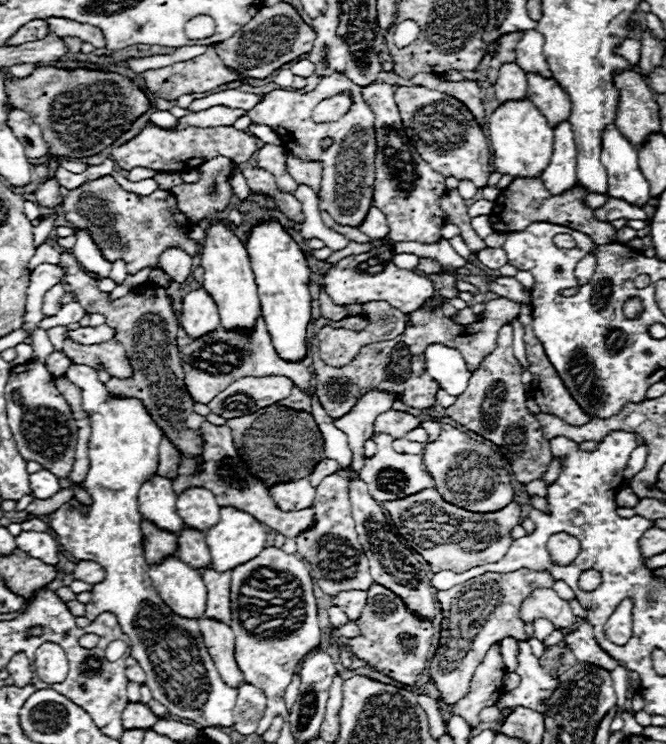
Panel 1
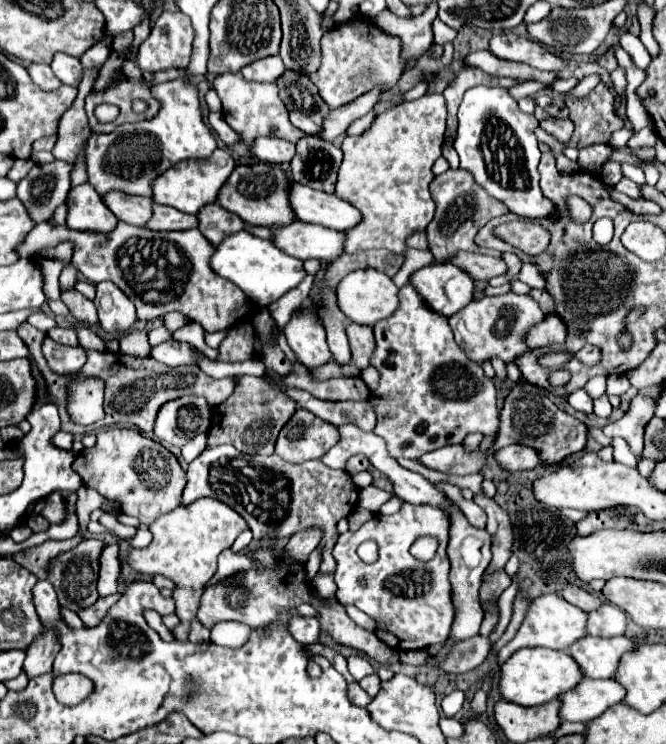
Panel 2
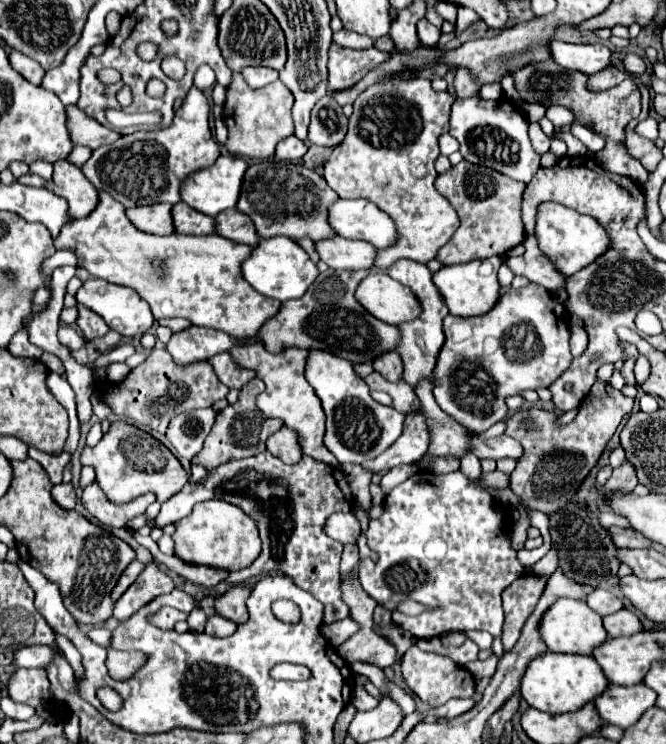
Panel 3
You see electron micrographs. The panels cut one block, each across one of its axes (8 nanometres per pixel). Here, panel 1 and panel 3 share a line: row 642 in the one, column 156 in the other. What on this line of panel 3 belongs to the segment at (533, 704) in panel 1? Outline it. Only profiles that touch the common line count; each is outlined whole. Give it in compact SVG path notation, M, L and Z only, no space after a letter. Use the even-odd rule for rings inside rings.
M270 452L242 460L230 460L210 472L204 482L194 484L190 480L178 494L164 502L152 528L174 524L180 518L186 518L192 512L194 504L216 498L240 506L252 520L258 522L262 538L262 552L258 560L246 570L228 574L222 584L246 584L254 576L264 576L270 572L288 574L288 578L292 578L296 586L308 590L316 600L324 602L324 624L332 624L348 616L348 606L342 602L338 588L342 544L328 538L324 532L326 520L334 512L350 512L354 504L348 482L338 468L308 456L288 466Z

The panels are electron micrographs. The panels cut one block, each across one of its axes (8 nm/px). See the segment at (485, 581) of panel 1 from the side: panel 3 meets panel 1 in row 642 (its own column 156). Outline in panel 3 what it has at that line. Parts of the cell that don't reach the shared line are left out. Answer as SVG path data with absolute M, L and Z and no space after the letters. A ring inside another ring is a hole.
M112 422L108 432L96 446L86 446L82 452L82 464L94 466L96 480L104 494L112 502L128 502L140 494L154 492L158 502L166 502L170 496L180 492L188 482L188 474L184 472L178 458L152 434L138 430L126 422Z

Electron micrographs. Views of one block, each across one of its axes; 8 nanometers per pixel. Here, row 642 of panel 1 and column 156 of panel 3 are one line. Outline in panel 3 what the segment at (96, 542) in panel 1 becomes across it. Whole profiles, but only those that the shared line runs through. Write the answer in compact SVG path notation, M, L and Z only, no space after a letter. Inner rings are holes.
M192 88L176 112L170 128L164 130L140 130L122 136L114 144L100 146L92 150L90 160L84 164L88 180L94 182L98 190L108 192L112 198L122 202L126 208L152 206L160 202L176 204L180 202L180 184L190 174L210 168L220 156L220 146L210 134L208 126L210 106L206 96Z

